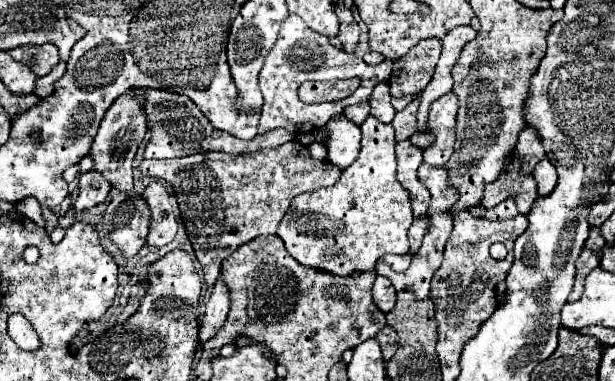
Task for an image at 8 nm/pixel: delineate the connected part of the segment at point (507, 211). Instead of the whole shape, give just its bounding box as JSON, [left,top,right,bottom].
[481,196,519,222]

